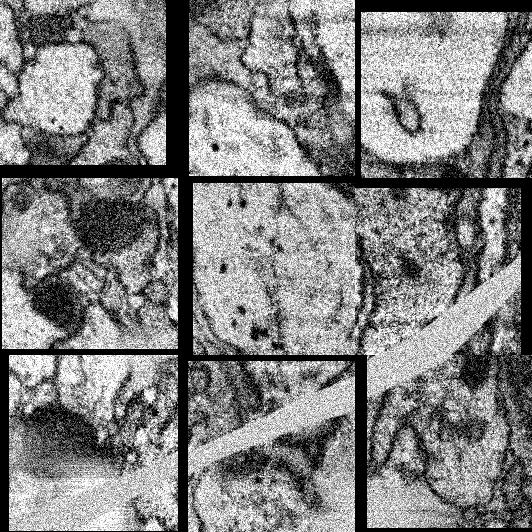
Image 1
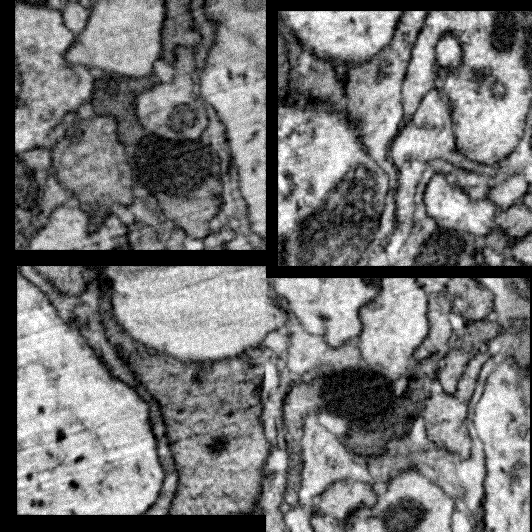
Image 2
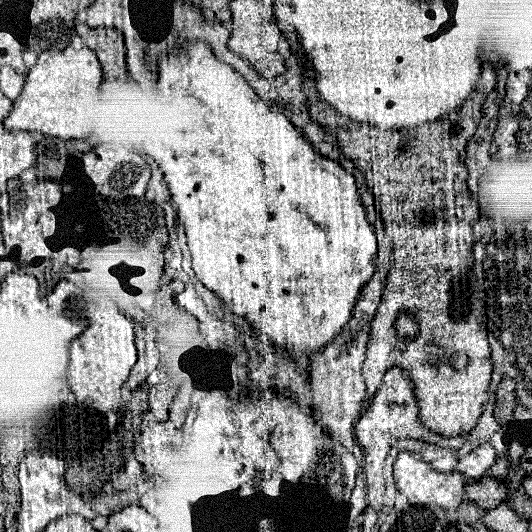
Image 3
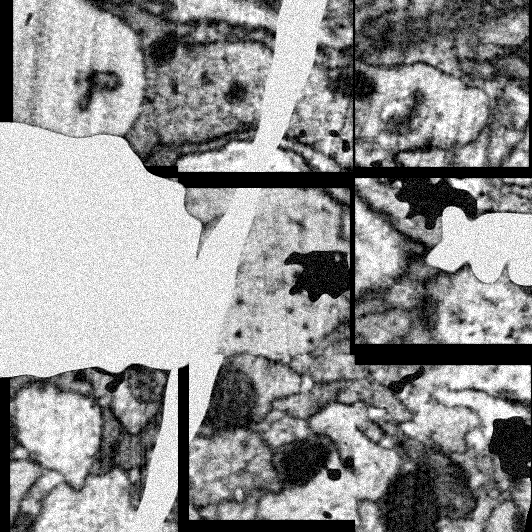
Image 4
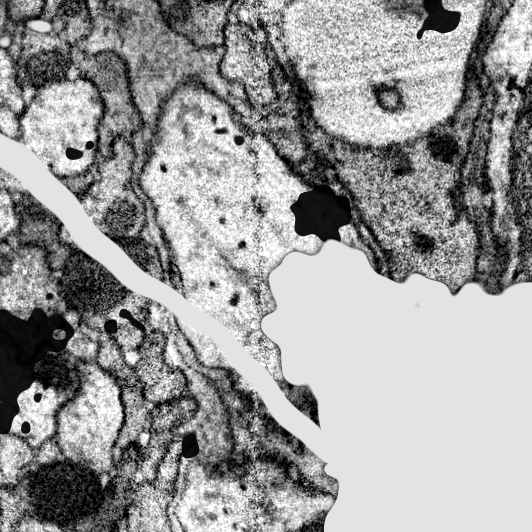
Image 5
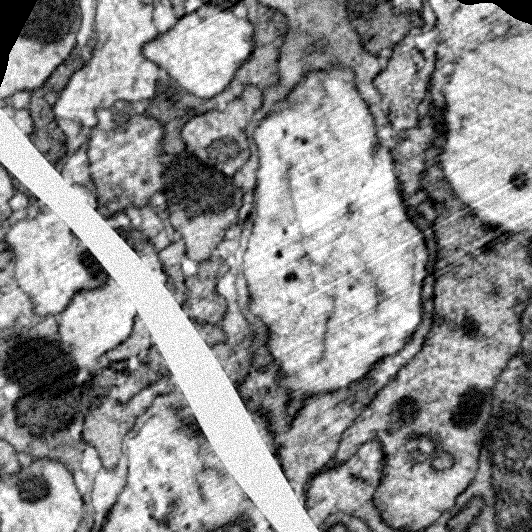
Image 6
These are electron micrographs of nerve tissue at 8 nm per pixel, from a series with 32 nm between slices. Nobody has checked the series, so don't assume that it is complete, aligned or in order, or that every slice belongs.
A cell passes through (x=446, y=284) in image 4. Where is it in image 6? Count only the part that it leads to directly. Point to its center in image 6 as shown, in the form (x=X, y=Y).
(x=182, y=524)

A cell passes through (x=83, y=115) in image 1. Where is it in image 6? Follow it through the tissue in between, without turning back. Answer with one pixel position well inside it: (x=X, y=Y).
(x=203, y=52)

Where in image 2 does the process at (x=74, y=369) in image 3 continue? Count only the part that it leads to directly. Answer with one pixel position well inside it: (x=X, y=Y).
(x=395, y=322)

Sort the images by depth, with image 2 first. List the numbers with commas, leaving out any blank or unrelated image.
2, 3, 6, 5, 1, 4

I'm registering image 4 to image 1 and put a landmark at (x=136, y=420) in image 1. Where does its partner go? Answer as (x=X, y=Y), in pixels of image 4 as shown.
(x=393, y=429)

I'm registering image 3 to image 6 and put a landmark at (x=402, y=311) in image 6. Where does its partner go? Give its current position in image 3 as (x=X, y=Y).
(x=357, y=239)

